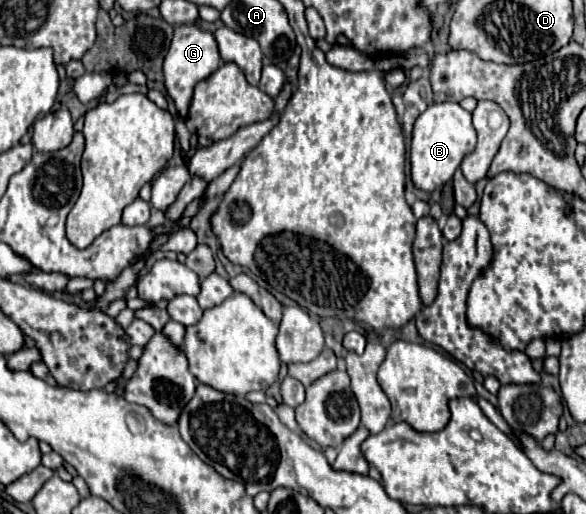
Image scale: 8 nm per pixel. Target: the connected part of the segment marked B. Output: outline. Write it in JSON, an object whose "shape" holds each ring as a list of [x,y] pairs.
{"shape":[[[432,103],[414,123],[412,145],[410,145],[410,175],[416,189],[434,191],[452,179],[460,167],[464,155],[476,145],[476,131],[470,121],[470,113],[458,103]]]}

